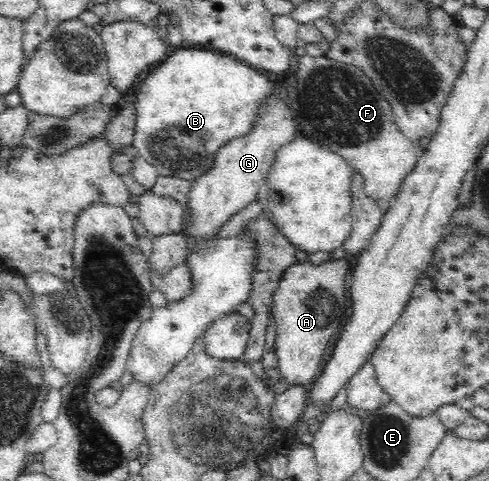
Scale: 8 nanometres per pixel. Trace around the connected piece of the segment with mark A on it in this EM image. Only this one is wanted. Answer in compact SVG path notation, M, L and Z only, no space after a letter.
M329 259L319 265L305 261L285 270L279 288L273 294L271 314L276 330L275 365L289 385L308 388L320 376L325 350L331 338L341 330L341 326L329 326L329 322L335 322L341 316L343 304L347 302L347 274L349 266L345 259Z

